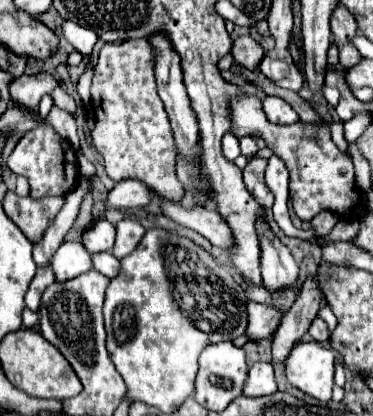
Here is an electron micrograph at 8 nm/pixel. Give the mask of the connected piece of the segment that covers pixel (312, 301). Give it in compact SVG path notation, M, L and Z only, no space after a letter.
M308 276L298 294L298 300L294 302L294 306L290 308L290 312L286 314L286 318L282 320L280 328L274 334L272 360L276 362L286 360L292 346L308 332L310 322L318 314L318 304L320 304L320 290L318 290L316 278Z

